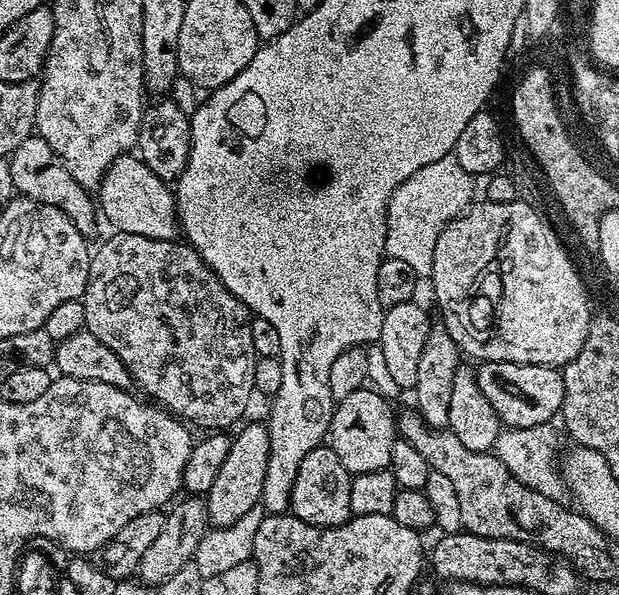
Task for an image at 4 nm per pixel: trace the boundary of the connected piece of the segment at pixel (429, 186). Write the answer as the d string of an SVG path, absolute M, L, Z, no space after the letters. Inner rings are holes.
M452 154L438 158L438 162L430 162L430 166L422 166L422 170L410 174L410 178L399 184L388 199L385 257L407 262L416 271L417 277L431 277L438 234L442 234L449 222L468 211L474 200L472 195L478 192L475 182L474 176L467 173Z

